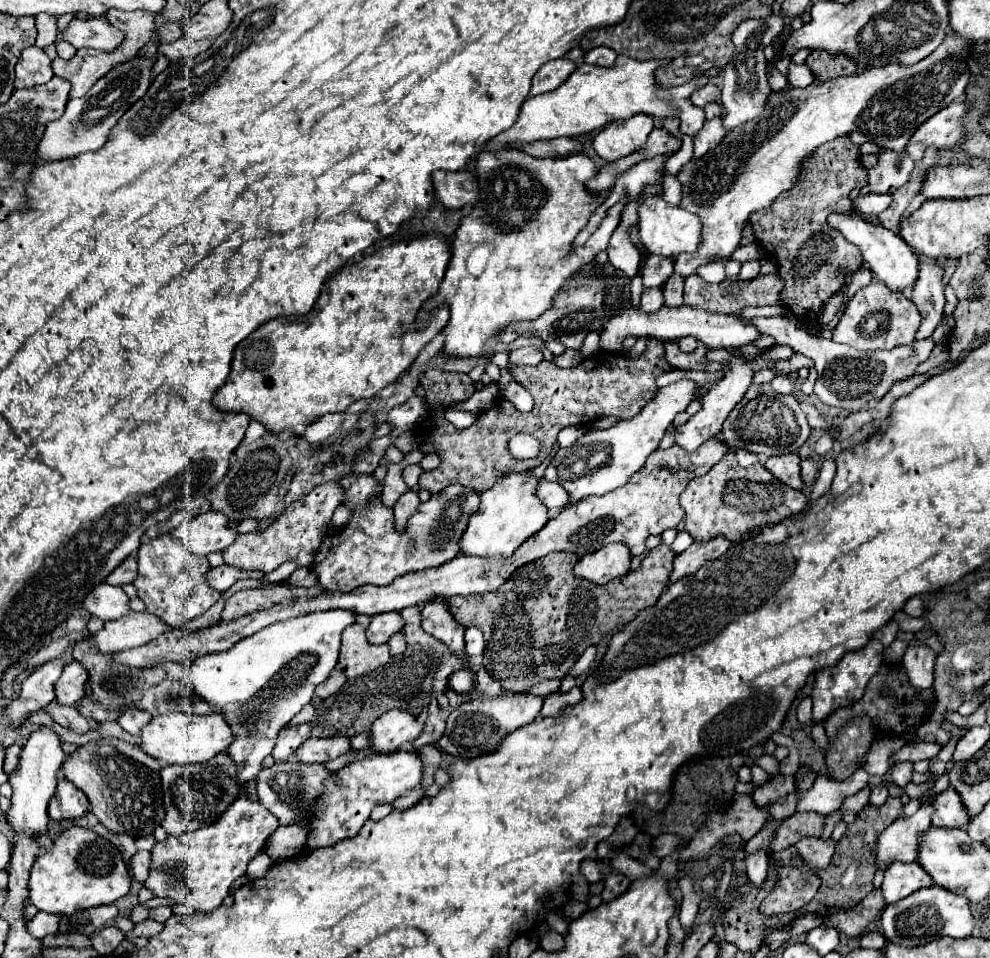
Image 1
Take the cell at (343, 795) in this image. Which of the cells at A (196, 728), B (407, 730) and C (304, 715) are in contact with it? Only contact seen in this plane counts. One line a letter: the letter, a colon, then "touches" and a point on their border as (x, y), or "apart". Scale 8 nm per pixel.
A: apart
B: touches (384, 753)
C: apart

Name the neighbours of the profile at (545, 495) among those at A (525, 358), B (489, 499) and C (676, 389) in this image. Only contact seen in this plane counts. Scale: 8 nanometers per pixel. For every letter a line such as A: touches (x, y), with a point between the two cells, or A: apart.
A: apart
B: touches (540, 499)
C: touches (566, 491)

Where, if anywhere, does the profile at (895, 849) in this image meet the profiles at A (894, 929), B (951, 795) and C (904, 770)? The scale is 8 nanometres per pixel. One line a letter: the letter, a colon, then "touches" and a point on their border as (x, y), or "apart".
A: apart
B: touches (933, 812)
C: apart

